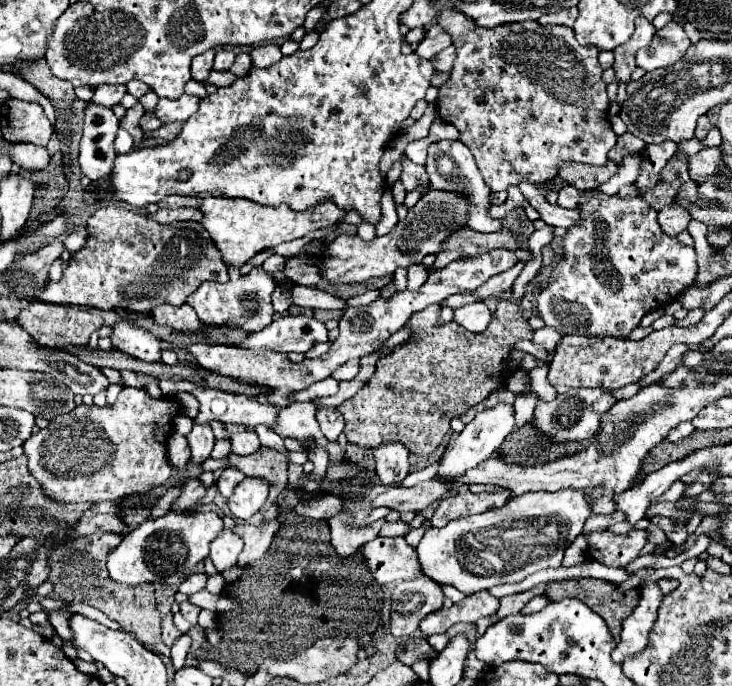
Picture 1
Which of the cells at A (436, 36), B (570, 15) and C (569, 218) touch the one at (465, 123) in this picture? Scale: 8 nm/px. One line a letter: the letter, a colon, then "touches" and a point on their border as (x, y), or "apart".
A: touches (445, 31)
B: touches (553, 25)
C: touches (530, 183)

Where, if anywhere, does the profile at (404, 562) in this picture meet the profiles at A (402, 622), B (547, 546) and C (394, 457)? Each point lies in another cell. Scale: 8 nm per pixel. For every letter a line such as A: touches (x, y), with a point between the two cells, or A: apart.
A: touches (406, 580)
B: touches (418, 563)
C: apart

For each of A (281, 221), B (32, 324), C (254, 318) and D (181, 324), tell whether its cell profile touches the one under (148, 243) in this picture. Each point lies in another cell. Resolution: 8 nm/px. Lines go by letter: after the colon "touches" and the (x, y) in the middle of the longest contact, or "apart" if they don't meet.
A: touches (213, 244)
B: touches (65, 305)
C: touches (204, 283)
D: touches (167, 304)

